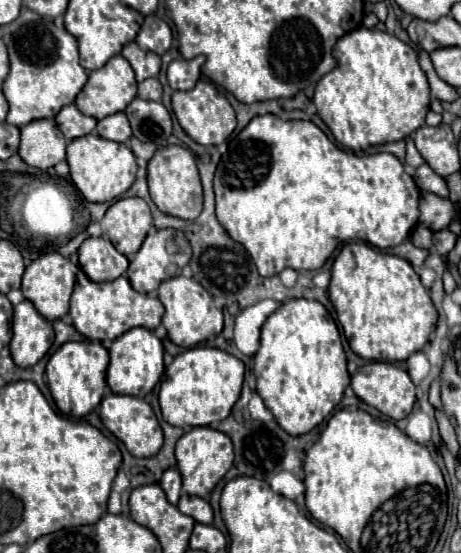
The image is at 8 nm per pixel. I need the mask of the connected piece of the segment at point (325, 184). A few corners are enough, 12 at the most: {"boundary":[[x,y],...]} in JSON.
{"boundary":[[255,116],[215,212],[261,276],[401,244],[419,188],[387,152]]}

